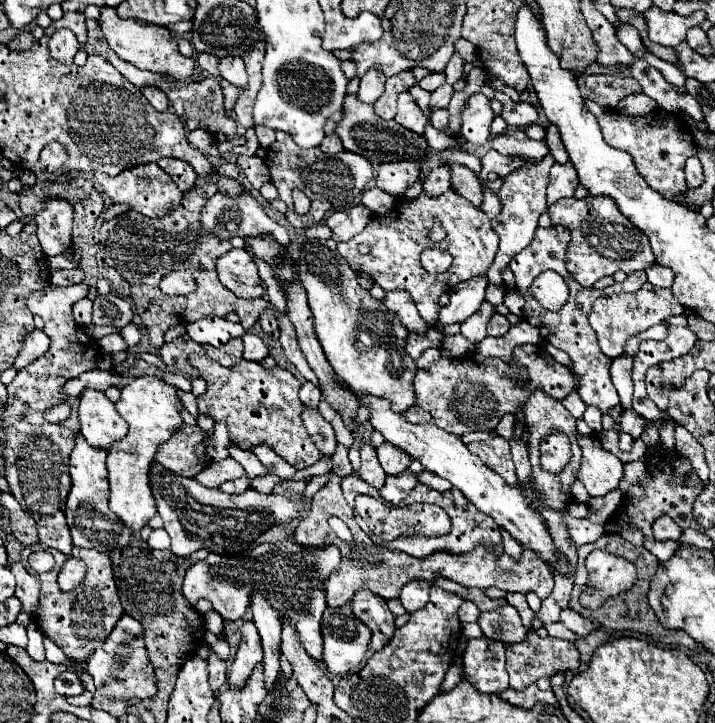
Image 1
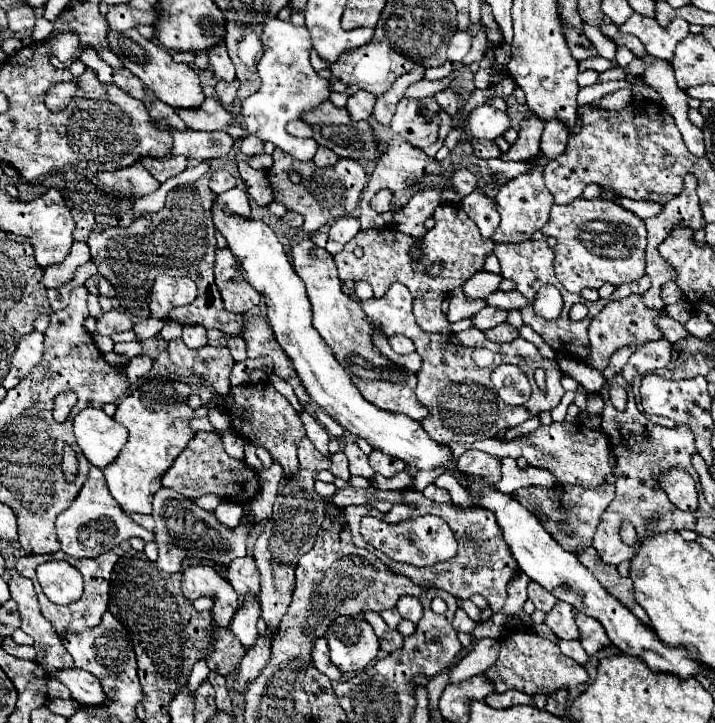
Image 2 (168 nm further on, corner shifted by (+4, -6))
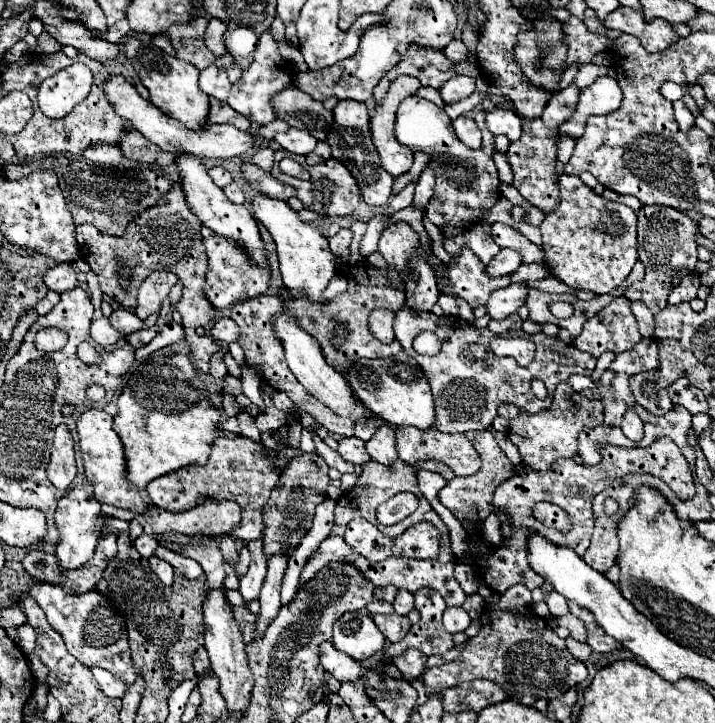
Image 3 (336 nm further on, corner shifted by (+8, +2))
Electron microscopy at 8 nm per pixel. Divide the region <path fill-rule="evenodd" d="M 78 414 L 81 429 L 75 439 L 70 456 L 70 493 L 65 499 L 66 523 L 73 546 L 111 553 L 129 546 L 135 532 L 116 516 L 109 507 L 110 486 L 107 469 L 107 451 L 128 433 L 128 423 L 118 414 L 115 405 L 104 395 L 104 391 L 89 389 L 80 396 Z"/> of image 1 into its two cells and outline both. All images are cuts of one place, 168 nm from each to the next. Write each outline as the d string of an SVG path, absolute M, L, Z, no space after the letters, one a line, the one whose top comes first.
M89 389L79 397L79 434L90 446L108 451L117 441L126 437L128 423L118 414L104 391Z
M79 434L79 437L75 439L75 446L70 456L69 472L71 489L65 499L65 516L72 545L106 553L129 546L135 532L128 529L109 507L107 451L94 449L86 442L82 434Z

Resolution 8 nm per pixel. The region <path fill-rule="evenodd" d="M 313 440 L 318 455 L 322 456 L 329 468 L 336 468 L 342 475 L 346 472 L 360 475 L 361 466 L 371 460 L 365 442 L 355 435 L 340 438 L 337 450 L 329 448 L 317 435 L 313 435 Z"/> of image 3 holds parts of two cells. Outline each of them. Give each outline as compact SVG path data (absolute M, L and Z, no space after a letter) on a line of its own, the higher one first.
M313 435L313 440L313 442L315 442L318 455L322 456L329 468L336 468L336 470L338 470L338 472L342 475L345 475L346 472L357 475L362 473L361 466L346 462L346 460L340 457L337 450L332 450L332 448L329 448L329 446L327 446L325 442L319 438L319 436Z
M355 435L340 438L338 445L337 452L346 462L357 466L363 466L363 464L371 460L368 451L366 451L365 442Z

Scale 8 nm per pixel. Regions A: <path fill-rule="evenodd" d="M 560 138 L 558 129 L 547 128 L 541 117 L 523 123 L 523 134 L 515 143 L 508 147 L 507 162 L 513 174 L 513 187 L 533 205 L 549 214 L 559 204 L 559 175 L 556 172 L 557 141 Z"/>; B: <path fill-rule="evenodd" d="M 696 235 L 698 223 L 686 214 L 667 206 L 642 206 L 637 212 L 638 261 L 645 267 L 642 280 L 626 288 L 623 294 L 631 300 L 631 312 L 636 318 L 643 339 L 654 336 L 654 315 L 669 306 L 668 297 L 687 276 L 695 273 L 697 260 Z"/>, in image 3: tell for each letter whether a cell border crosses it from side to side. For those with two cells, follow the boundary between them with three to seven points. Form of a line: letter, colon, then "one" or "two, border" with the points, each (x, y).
A: one
B: two, border (631, 301), (641, 301), (653, 315)

